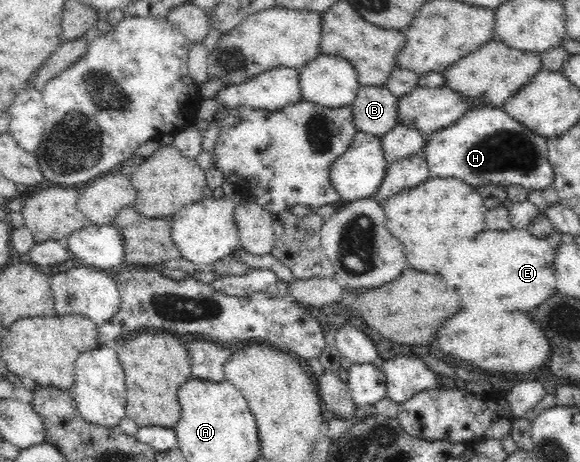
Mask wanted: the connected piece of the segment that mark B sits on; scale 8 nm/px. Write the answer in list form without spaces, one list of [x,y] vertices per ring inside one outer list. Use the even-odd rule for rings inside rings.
[[[360,86],[350,104],[353,122],[359,132],[382,137],[395,125],[398,97],[385,86]]]

